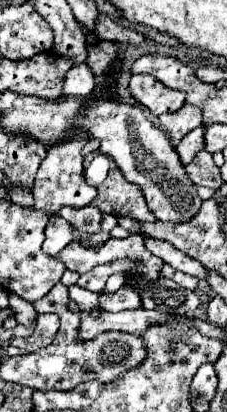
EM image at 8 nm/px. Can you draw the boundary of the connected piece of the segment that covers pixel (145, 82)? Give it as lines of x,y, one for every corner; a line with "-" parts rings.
146,74
132,76
130,94
136,98
136,102
146,106
156,116
180,110
186,100
186,94
172,90
172,88
166,88
154,76
146,76

